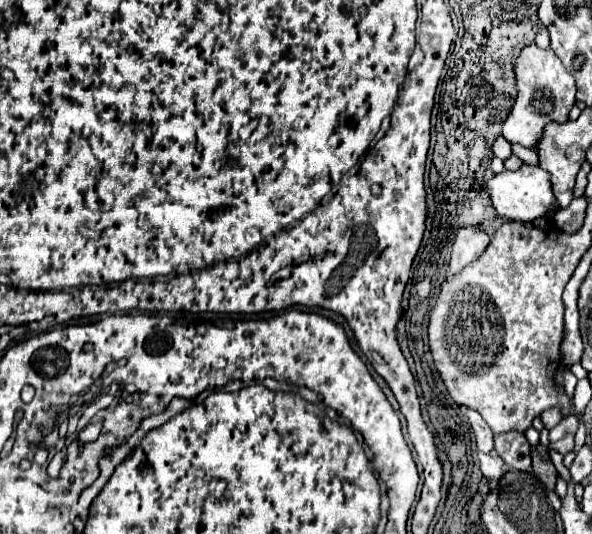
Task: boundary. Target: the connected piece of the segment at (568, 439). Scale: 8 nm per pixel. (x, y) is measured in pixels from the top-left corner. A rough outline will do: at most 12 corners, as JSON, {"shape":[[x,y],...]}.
{"shape":[[567,434],[548,449],[565,456],[575,449],[574,435]]}

